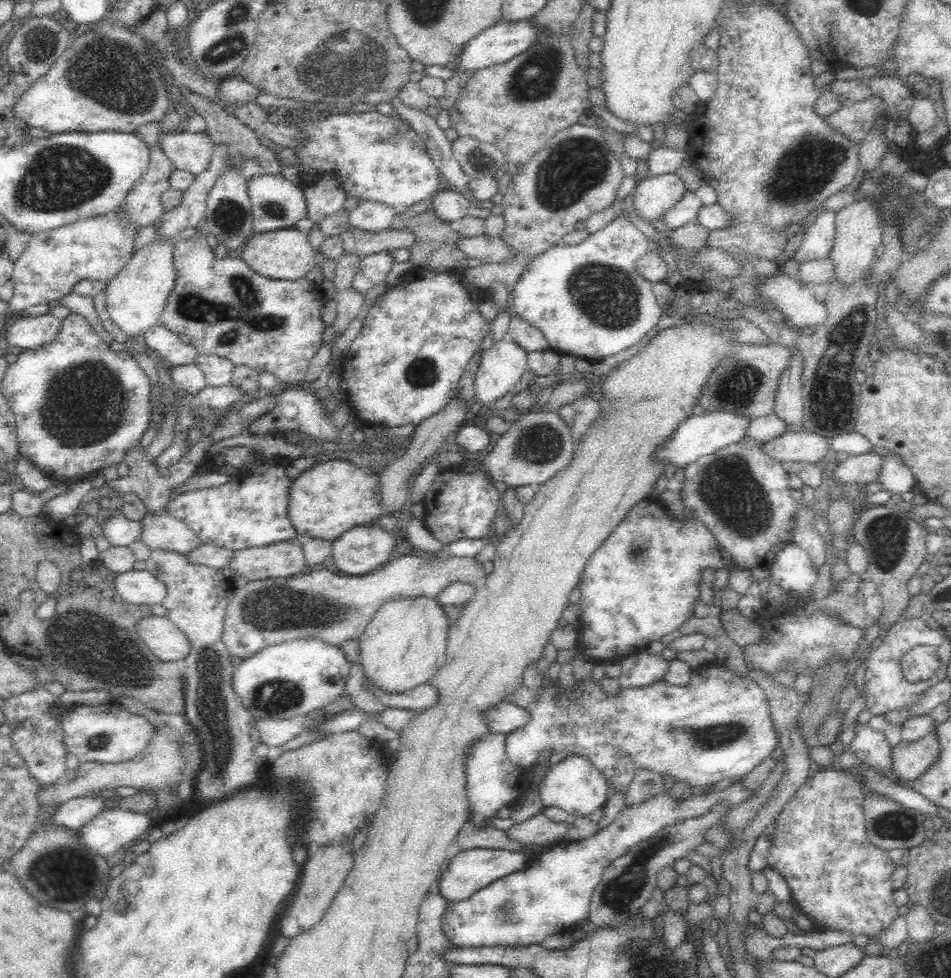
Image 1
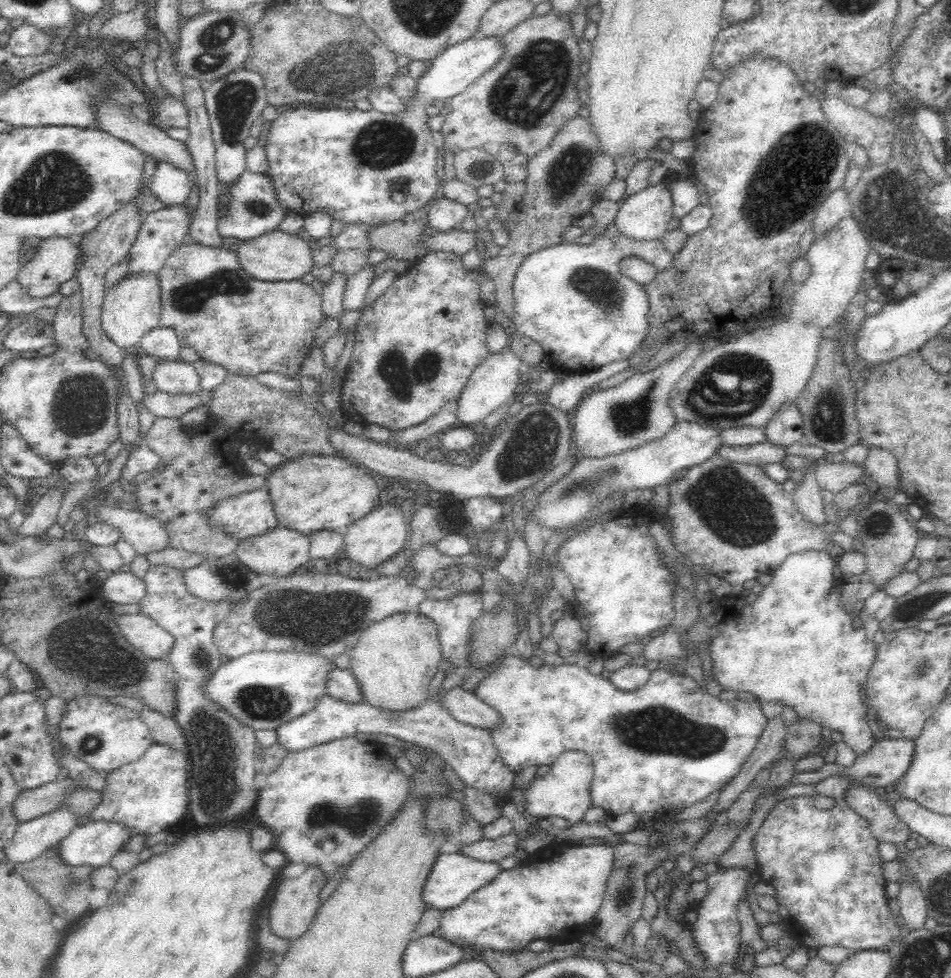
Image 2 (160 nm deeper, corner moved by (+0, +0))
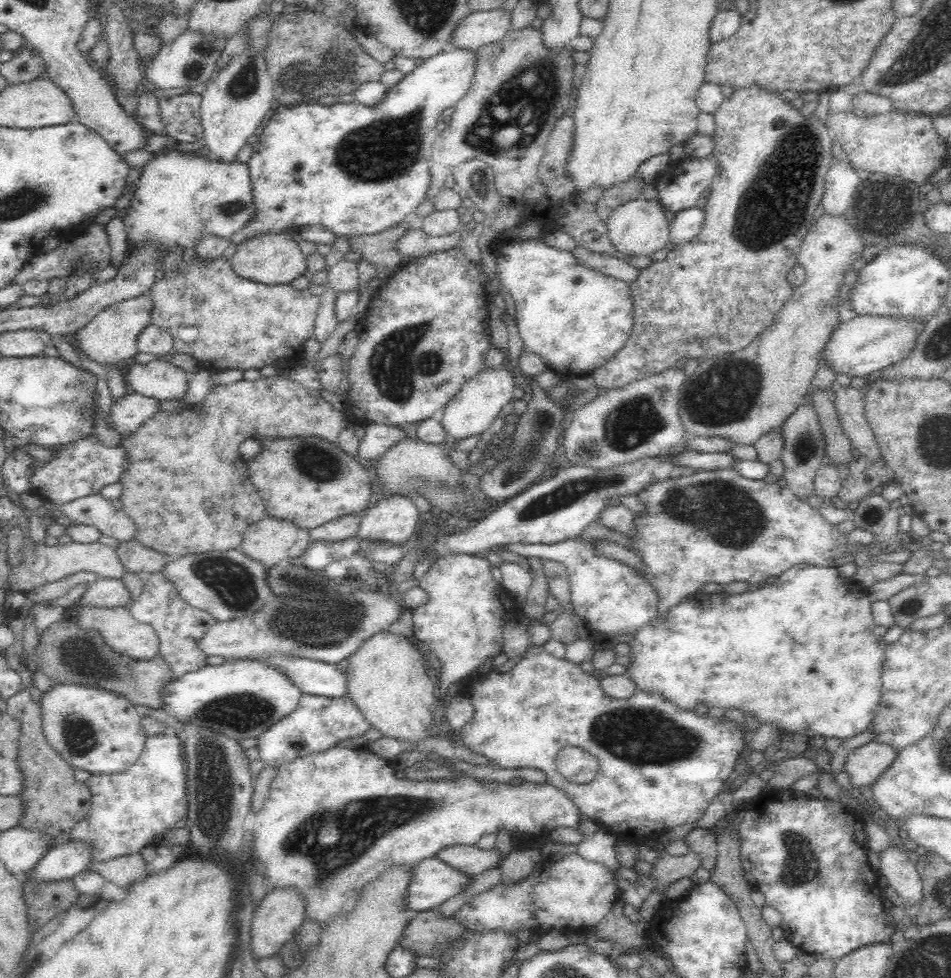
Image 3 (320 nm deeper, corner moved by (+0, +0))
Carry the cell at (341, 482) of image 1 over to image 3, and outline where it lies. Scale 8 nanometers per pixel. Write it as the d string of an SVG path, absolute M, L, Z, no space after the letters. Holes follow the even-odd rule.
M264 438L262 452L247 461L247 473L264 503L266 515L290 520L303 529L313 529L348 513L364 511L369 506L374 486L368 472L355 456L343 452L335 443L312 438Z

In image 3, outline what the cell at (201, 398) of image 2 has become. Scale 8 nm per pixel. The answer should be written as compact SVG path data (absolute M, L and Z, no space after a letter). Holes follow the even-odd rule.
M130 392L121 399L114 399L110 406L110 419L114 429L123 438L134 434L144 420L152 418L156 412L162 412L157 398L148 398L141 394Z

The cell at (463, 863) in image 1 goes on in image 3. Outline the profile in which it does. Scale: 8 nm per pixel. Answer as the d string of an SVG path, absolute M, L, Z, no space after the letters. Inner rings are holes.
M438 857L421 860L411 870L406 903L412 911L426 911L442 905L468 886L474 876L467 876Z

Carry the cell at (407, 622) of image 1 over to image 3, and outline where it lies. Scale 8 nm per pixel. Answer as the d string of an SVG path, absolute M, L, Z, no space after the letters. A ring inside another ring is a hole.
M388 630L376 632L347 658L349 665L344 673L347 697L354 701L371 728L388 738L416 742L430 737L427 729L432 726L435 683L427 675L428 660L407 638Z

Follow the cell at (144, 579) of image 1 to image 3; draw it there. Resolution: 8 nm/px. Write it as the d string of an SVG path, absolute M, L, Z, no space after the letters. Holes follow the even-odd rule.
M97 577L80 597L78 602L66 608L74 613L80 606L97 606L98 608L126 607L130 600L130 591L126 588L122 579L110 577Z

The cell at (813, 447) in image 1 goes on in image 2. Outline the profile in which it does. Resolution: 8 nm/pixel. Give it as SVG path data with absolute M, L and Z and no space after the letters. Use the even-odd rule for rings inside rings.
M765 441L753 446L721 446L715 456L730 462L764 466L770 463L782 463L788 455L786 447L776 447Z

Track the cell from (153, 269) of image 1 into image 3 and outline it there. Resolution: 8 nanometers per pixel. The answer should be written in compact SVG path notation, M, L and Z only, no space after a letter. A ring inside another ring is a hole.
M148 291L136 298L116 302L98 312L86 326L77 330L73 339L69 341L100 366L131 363L139 352L137 349L138 335L147 324L151 323L151 310L152 299Z

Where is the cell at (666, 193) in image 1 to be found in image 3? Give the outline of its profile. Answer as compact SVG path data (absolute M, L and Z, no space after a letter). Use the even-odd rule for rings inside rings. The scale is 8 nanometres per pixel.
M635 199L618 206L605 222L612 246L618 255L624 258L651 256L653 252L662 250L669 242L670 223L662 204L657 199Z

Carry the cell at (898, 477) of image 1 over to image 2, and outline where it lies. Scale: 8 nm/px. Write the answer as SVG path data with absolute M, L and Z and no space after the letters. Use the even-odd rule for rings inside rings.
M869 446L864 469L869 481L877 487L901 490L898 463L888 450Z

